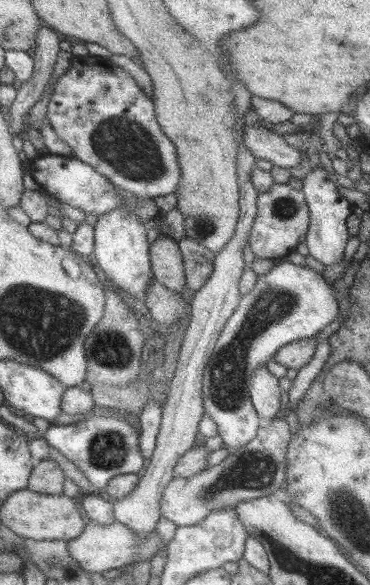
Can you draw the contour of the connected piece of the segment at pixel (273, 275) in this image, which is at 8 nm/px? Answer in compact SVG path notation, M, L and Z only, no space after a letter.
M287 259L275 265L267 274L258 276L257 282L245 295L229 317L224 329L207 362L203 372L202 395L204 402L204 414L217 423L219 436L223 446L233 454L239 448L245 446L257 436L260 429L260 417L255 411L250 396L250 385L253 371L261 365L274 359L275 354L287 344L293 341L315 337L323 328L327 328L339 312L336 290L332 288L332 282L328 281L319 271L309 268L307 265L295 265Z

